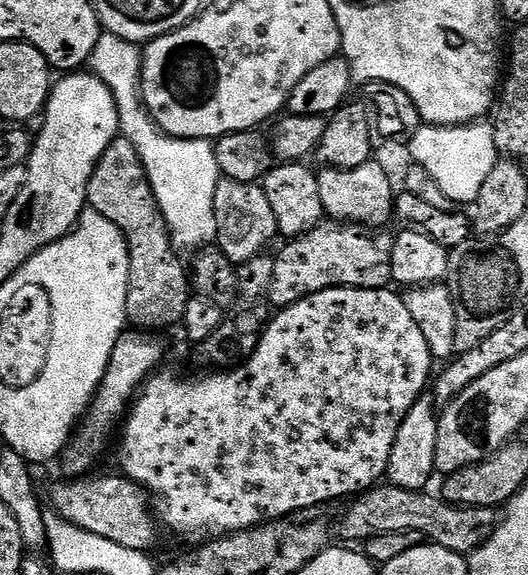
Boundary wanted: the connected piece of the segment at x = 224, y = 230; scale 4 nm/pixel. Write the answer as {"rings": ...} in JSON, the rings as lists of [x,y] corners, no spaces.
{"rings":[[[224,178],[218,179],[214,196],[215,230],[217,231],[216,247],[236,266],[247,262],[251,258],[262,255],[265,248],[272,242],[273,236],[278,235],[275,214],[271,211],[271,202],[267,202],[267,194],[260,183],[248,184],[247,182],[235,182]]]}

